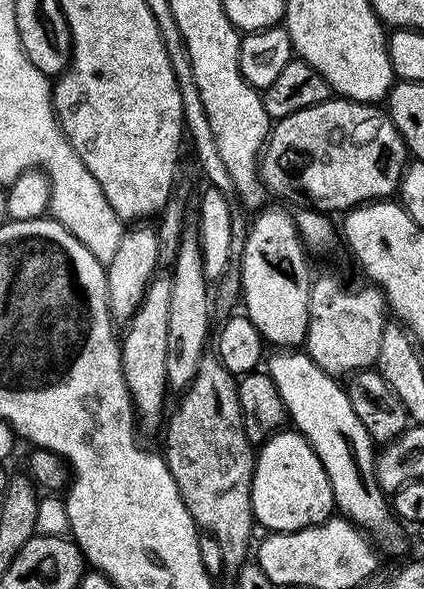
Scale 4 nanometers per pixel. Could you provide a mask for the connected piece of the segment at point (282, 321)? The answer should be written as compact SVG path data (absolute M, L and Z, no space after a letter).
M270 206L254 213L247 229L245 250L237 260L242 311L257 326L264 341L275 344L271 346L279 350L298 349L307 338L313 283L307 255L292 213Z

